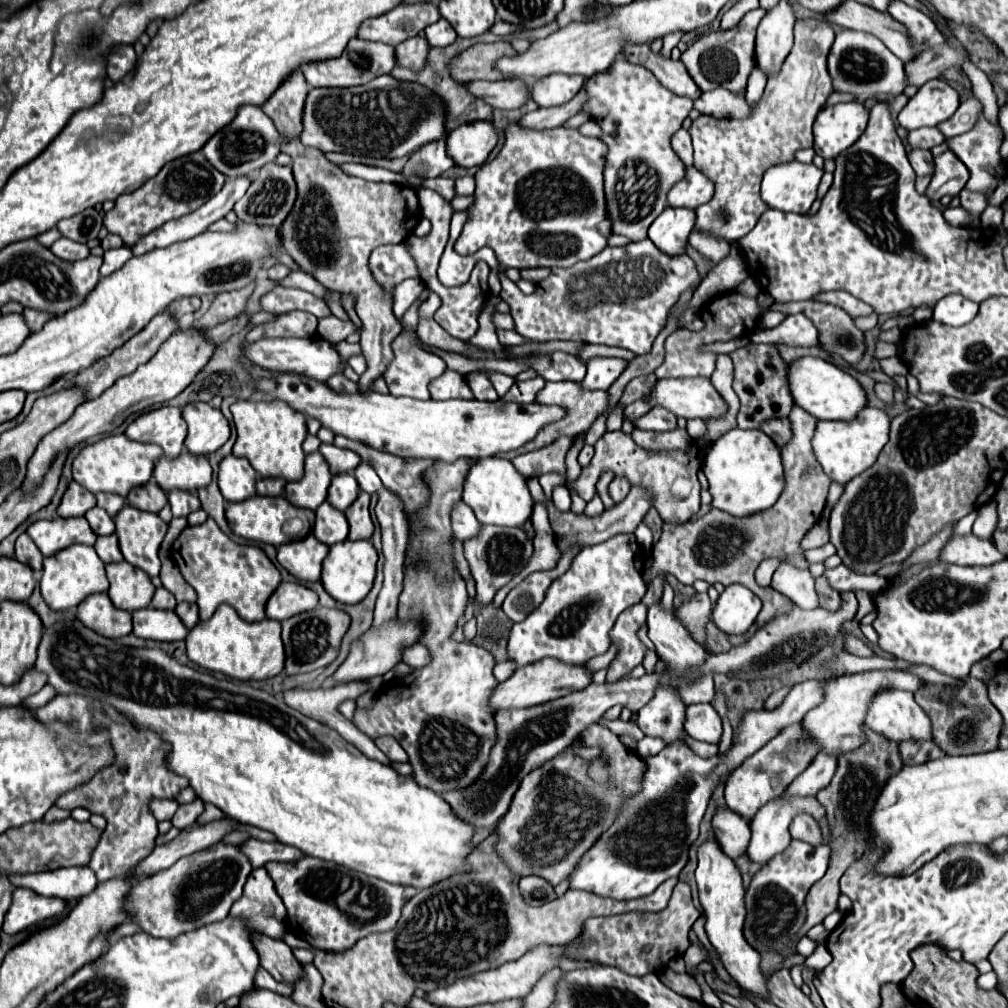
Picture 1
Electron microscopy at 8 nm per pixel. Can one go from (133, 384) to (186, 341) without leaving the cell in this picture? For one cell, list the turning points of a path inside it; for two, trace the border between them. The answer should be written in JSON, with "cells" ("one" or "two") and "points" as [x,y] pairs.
{"cells":"one","points":[[135,378],[168,373]]}

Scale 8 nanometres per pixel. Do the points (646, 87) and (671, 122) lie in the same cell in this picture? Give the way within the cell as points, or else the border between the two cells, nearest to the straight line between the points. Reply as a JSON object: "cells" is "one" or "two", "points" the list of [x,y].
{"cells":"one","points":[[649,104],[661,114]]}

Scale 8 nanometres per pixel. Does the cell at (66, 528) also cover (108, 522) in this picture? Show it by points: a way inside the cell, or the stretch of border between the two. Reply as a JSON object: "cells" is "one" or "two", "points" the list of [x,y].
{"cells":"two","points":[[84,516],[88,520],[88,523],[90,524],[92,531],[97,536]]}

